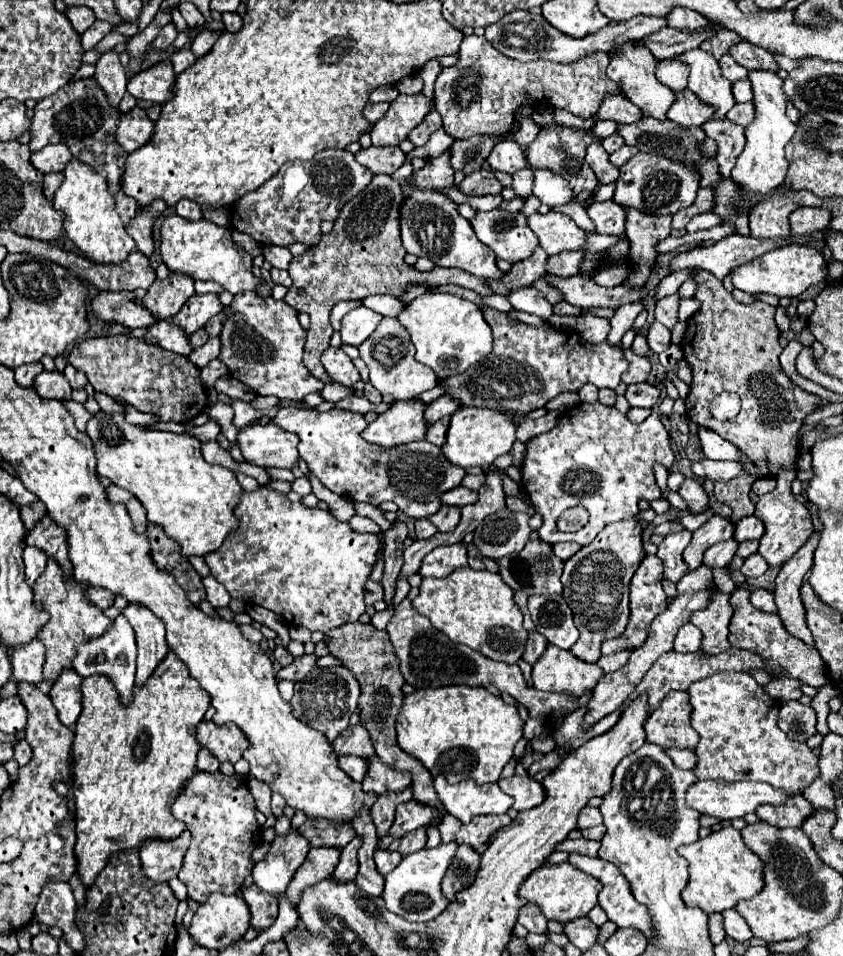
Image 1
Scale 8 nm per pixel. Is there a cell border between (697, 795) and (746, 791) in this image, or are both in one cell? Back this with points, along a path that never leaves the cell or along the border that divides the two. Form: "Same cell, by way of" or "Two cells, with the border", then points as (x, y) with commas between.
Same cell, by way of (721, 793)

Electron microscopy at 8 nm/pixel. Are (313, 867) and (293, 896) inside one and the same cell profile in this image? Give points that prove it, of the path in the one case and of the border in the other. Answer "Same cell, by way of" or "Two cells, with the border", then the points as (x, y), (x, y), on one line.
Same cell, by way of (300, 882)

